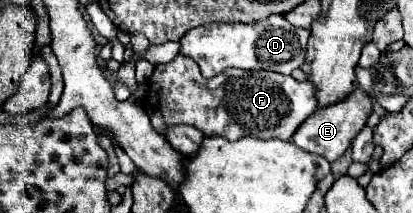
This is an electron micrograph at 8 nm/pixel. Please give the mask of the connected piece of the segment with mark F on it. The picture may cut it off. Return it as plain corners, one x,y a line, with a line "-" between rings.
177,55
165,65
155,65
149,79
147,111
155,131
165,133
167,125
199,125
205,135
221,135
229,141
241,137
281,139
289,141
297,127
317,109
315,89
307,81
297,81
291,75
273,71
225,69
211,79
201,77
197,63

